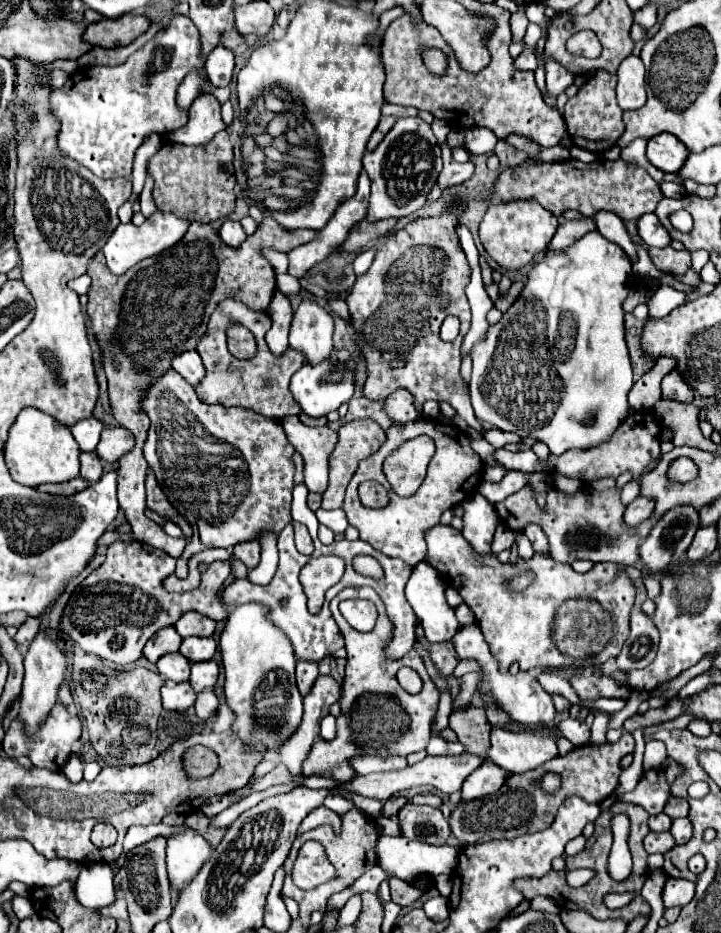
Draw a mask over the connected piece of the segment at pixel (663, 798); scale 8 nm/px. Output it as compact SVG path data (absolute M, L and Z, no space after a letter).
M651 768L645 770L637 788L633 792L627 792L621 796L623 802L643 806L649 814L659 814L665 808L665 802L669 800L669 782L665 778L663 768Z

